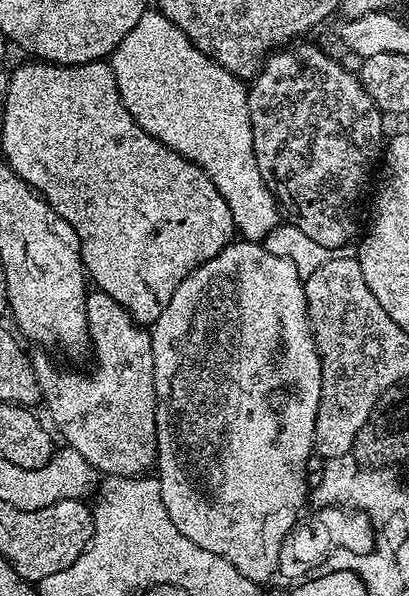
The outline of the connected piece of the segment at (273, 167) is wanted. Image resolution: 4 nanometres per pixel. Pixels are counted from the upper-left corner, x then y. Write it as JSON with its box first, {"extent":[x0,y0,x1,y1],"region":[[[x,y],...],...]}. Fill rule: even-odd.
{"extent":[247,41,386,247],"region":[[[297,41],[288,47],[274,50],[261,64],[260,71],[253,76],[247,87],[247,109],[251,117],[253,148],[255,161],[259,165],[259,173],[263,173],[263,181],[277,199],[277,206],[283,212],[284,218],[292,223],[295,229],[299,229],[299,233],[307,233],[311,241],[319,241],[319,245],[343,247],[352,244],[359,235],[357,226],[361,223],[361,210],[365,207],[365,198],[369,195],[369,186],[373,183],[373,170],[376,169],[377,163],[379,167],[379,160],[383,155],[383,140],[386,138],[384,123],[386,120],[383,118],[383,112],[375,105],[375,101],[371,101],[371,97],[367,97],[360,78],[354,72],[352,75],[334,56],[322,51],[316,42]]]}

